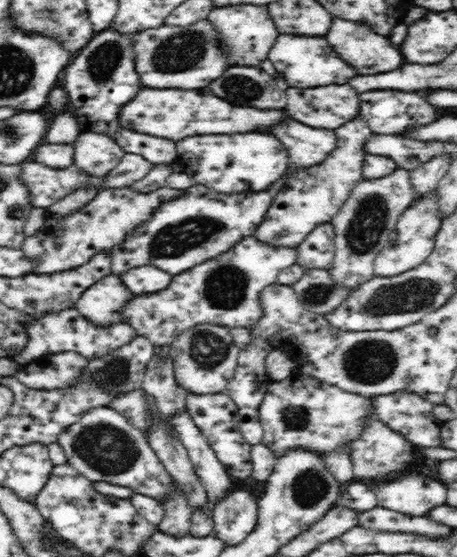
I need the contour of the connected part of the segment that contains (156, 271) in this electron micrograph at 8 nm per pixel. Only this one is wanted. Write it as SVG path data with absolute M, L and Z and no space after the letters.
M151 265L137 266L119 274L125 287L134 295L153 294L165 290L171 284L172 277L167 271Z

